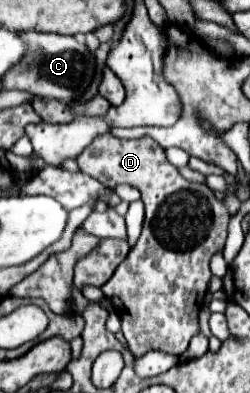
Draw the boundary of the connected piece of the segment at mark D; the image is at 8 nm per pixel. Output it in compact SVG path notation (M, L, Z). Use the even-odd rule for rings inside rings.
M112 133L96 137L92 145L88 145L78 157L76 163L82 173L98 179L104 187L114 189L114 185L126 183L136 187L142 193L142 201L146 205L146 219L142 235L136 245L130 249L126 259L118 265L108 283L102 285L104 295L114 303L116 313L122 319L122 333L128 341L128 349L134 357L142 357L152 349L160 349L172 355L182 355L188 349L190 339L198 333L198 311L204 305L204 297L210 283L210 259L220 253L226 243L230 211L228 207L208 189L204 183L186 181L174 165L168 163L164 149L150 141L150 137L142 139L118 139Z

